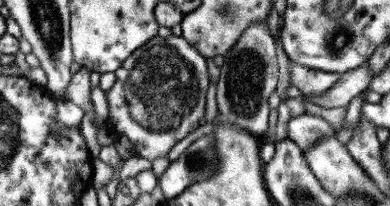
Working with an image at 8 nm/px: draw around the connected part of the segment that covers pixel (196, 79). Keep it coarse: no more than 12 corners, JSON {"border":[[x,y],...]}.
{"border":[[157,35],[114,71],[107,127],[149,162],[199,128],[205,59]]}

